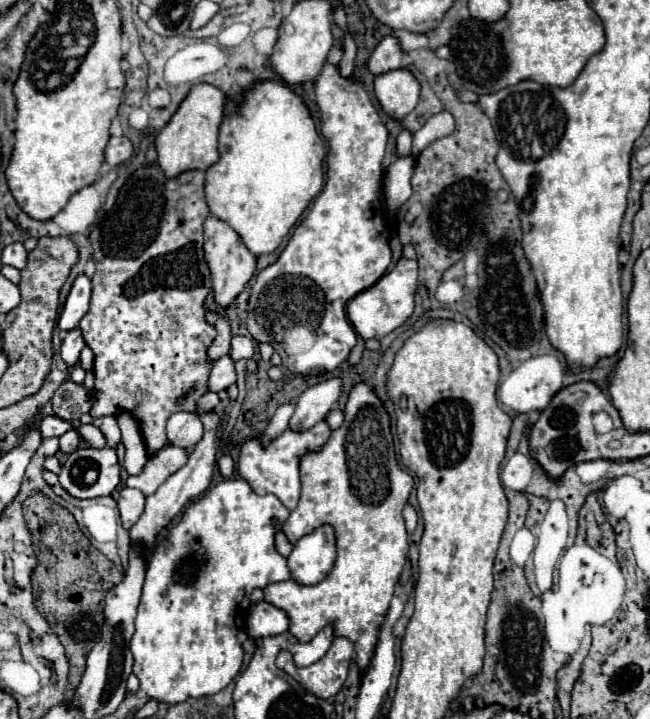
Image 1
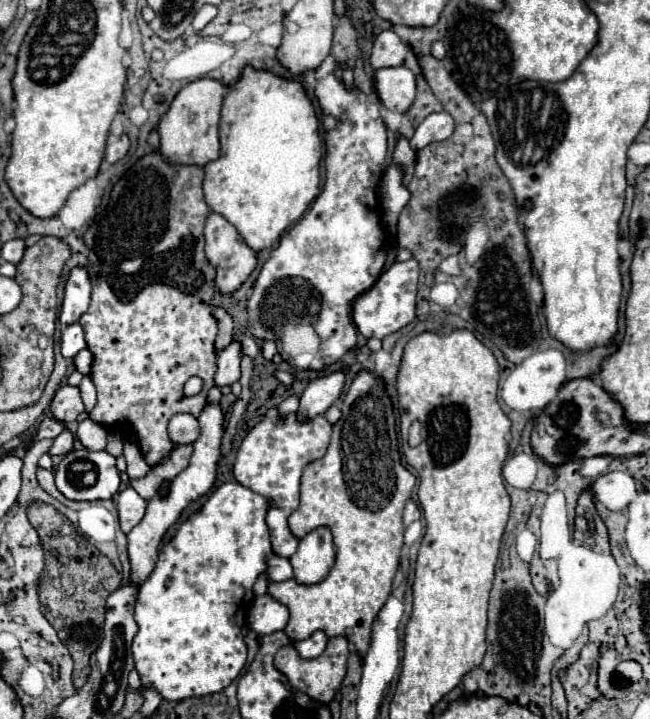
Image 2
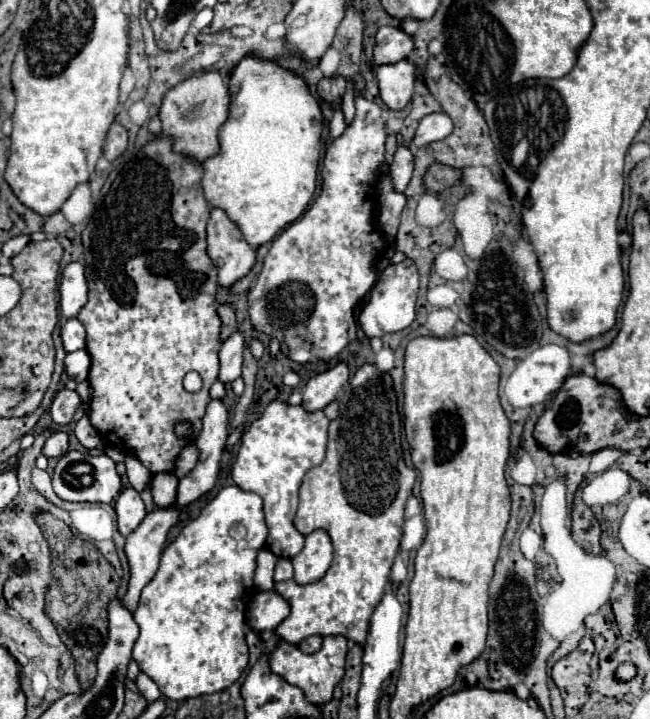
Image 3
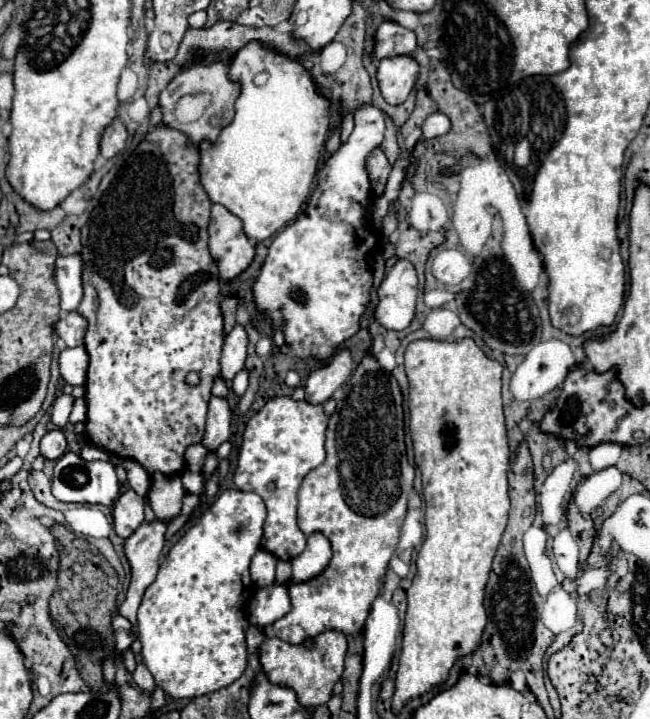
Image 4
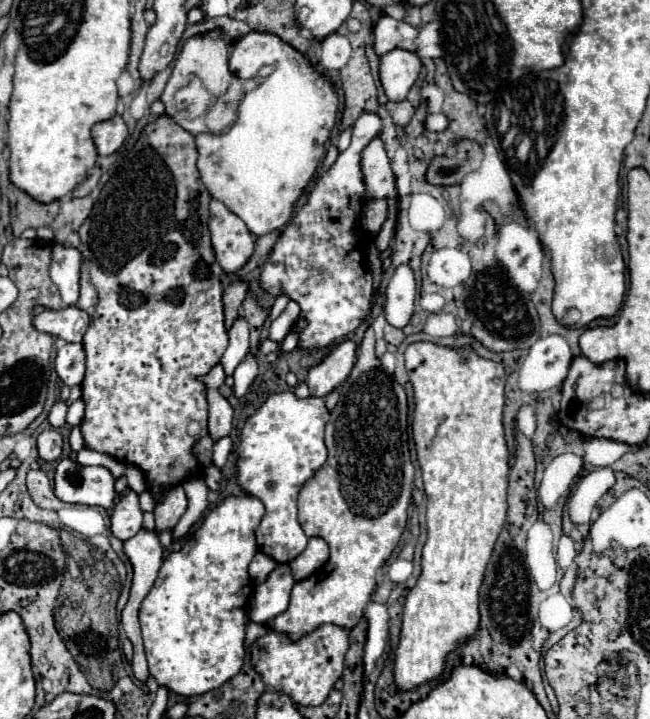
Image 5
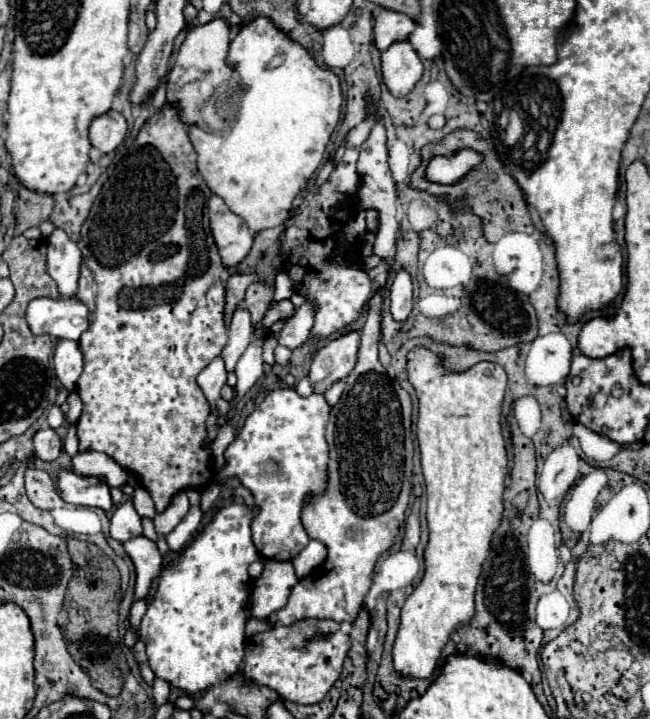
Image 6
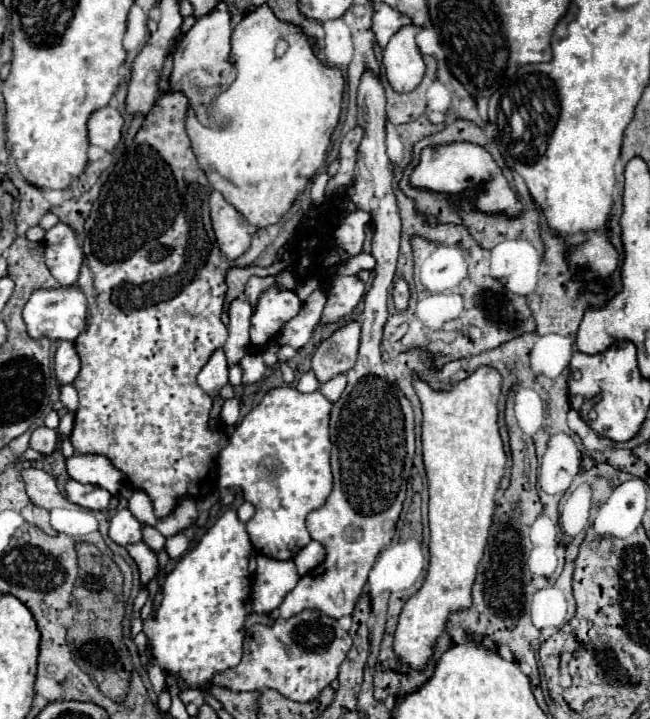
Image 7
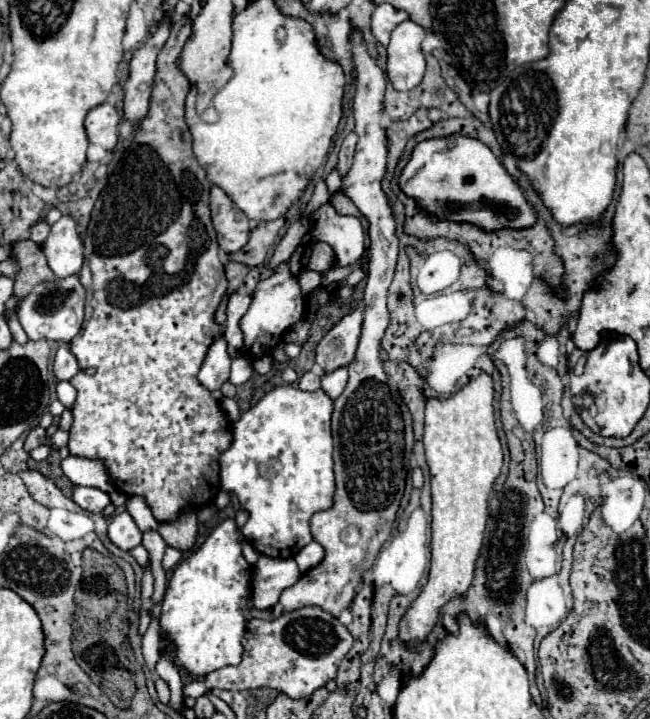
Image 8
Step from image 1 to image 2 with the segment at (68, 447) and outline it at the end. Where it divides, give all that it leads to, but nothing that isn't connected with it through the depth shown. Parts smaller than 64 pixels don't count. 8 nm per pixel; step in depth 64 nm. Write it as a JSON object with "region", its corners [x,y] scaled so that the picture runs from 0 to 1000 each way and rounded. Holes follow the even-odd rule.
{"region":[[[98,598],[95,604],[89,604],[83,612],[80,612],[80,620],[77,620],[77,634],[98,634],[111,626],[111,601],[108,598]]]}

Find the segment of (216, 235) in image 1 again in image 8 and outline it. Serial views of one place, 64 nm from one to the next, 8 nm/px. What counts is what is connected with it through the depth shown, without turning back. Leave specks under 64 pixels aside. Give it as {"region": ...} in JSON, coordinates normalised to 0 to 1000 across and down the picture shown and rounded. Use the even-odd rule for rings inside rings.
{"region":[[[326,259],[323,264],[323,292],[338,345],[348,350],[369,348],[385,325],[385,306],[378,298],[366,292],[366,287],[335,259]]]}

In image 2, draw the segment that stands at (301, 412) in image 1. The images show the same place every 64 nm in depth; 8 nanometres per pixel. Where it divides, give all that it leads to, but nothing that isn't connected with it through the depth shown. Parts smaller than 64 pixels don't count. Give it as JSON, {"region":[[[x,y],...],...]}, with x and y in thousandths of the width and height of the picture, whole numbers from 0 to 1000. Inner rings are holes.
{"region":[[[526,515],[480,529],[462,551],[458,579],[462,581],[483,581],[489,576],[498,576],[523,554],[529,529],[532,529],[532,523]]]}

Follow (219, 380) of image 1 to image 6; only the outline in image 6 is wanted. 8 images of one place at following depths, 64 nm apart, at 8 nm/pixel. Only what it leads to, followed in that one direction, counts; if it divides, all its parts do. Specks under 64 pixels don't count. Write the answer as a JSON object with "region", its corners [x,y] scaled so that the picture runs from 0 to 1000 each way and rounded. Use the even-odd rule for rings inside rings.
{"region":[[[363,428],[351,462],[354,462],[354,473],[342,487],[342,498],[348,503],[348,515],[357,517],[363,503],[388,476],[388,448],[385,448],[385,434],[378,428]]]}

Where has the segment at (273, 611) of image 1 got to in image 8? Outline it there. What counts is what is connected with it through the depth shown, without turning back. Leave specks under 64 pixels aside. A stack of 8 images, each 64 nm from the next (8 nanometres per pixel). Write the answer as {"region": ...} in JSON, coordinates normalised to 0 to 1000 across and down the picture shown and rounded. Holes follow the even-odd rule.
{"region":[[[400,773],[388,796],[388,834],[394,846],[418,846],[434,821],[462,804],[452,776]]]}

